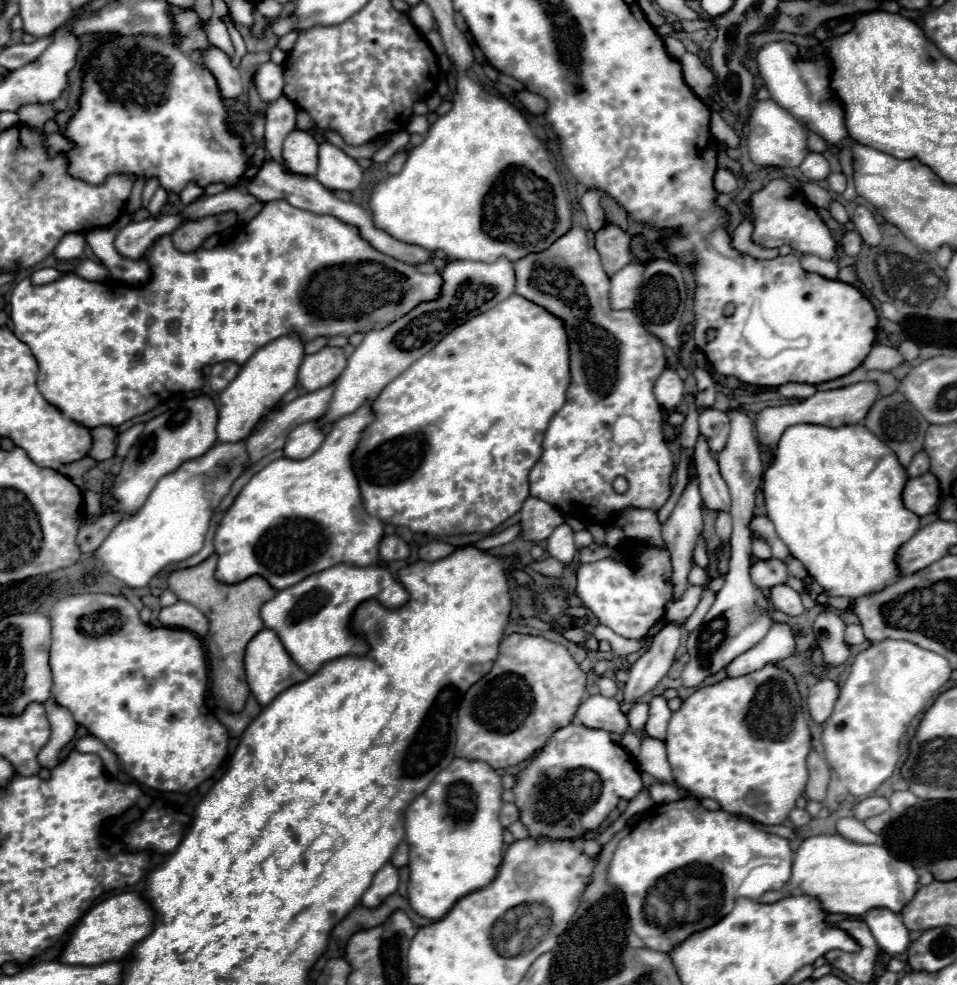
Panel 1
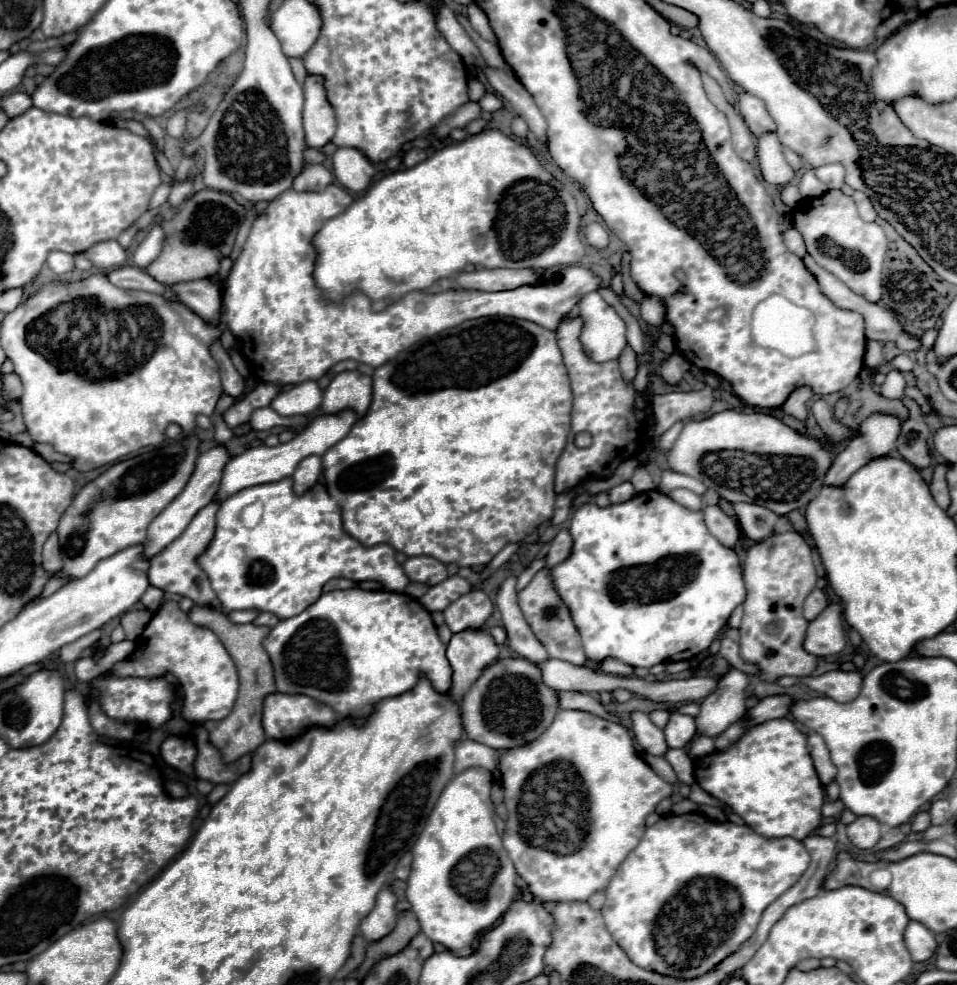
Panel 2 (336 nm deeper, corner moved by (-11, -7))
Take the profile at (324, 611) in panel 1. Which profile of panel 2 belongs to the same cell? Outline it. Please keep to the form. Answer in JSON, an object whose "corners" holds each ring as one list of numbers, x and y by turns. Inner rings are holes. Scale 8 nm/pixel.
{"corners":[[365,589,323,593,321,599,303,613,279,621,263,639,263,647,271,657,279,693,307,695,323,705,329,705,337,715,341,715,341,719,351,719,357,727,369,719,381,699,411,691,421,675,431,681,437,693,447,693,451,689,453,669,445,655,447,647,437,635,431,613,415,599,411,611,411,599,403,593]]}

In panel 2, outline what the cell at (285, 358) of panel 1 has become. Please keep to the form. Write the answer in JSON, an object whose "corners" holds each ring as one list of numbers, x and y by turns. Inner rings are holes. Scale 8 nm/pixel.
{"corners":[[215,445,213,449,205,451,203,455,197,457,197,463,195,463,195,471,191,475,191,479,187,481,185,489,151,521,151,525,147,527,147,541,143,545,143,557,145,559,151,559,155,557,157,553,161,553,171,541,175,541,185,529,187,525,191,523,191,519,205,507,211,503,213,499,213,491,217,491,217,483,221,481,221,467,225,467,225,463,229,461,229,455,227,455,227,449,223,445]]}

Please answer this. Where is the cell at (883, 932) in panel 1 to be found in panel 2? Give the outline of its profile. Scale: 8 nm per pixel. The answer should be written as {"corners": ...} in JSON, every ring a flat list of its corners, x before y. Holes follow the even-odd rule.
{"corners":[[911,921,909,927,905,929,905,945,911,953,913,961,927,961,933,957,935,949,937,949,937,941,935,941,935,933,929,931,925,925]]}

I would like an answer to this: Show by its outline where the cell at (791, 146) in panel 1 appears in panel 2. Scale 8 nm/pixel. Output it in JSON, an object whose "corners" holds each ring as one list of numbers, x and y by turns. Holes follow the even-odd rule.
{"corners":[[739,93,737,111,739,111,739,115,745,119,745,123,749,125,751,133,755,133,757,137,759,137,761,133,769,131,769,129,775,131,771,115,765,111,765,105,761,103,761,99,757,99,755,95]]}

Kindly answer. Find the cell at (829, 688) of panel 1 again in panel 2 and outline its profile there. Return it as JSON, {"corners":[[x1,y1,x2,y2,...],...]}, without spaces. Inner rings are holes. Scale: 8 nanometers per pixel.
{"corners":[[829,671,819,677,807,677,807,679,797,679,797,681,807,683,811,689,831,699,837,699,839,703,847,703,859,695,863,675,857,671]]}

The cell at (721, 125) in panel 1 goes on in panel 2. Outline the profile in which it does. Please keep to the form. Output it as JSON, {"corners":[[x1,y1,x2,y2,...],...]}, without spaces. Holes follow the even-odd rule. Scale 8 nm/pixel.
{"corners":[[767,131,759,137,757,161,761,165,763,177,771,185,787,185,791,181,791,167,783,157,783,145,779,143,773,131]]}

